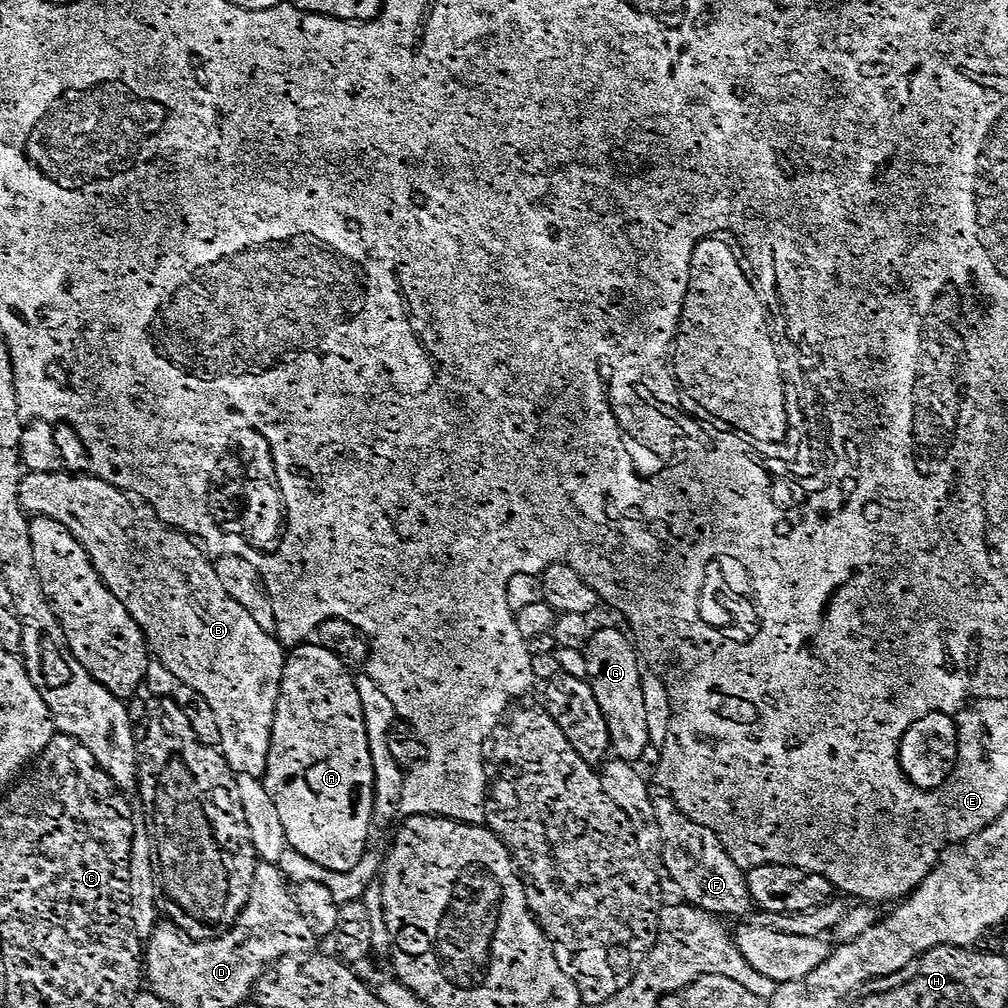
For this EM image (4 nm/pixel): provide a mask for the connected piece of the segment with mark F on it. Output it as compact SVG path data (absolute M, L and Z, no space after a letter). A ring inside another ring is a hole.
M668 794L653 795L654 818L658 818L658 827L662 830L664 858L662 868L668 871L670 879L681 892L683 903L711 912L713 916L744 916L753 911L754 903L748 889L748 877L745 869L734 862L731 854L722 846L718 834L706 826L691 820L676 805Z

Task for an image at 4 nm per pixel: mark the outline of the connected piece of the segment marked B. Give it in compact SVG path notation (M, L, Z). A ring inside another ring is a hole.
M67 470L55 472L54 474L28 472L18 486L18 494L20 495L20 501L25 512L32 516L54 518L54 522L62 522L62 526L66 526L66 530L70 530L70 534L74 534L74 538L78 538L78 542L86 550L86 554L90 558L94 570L98 570L102 582L111 590L114 598L118 598L118 602L122 602L122 606L126 606L130 618L134 618L134 622L138 622L138 626L142 630L145 640L148 642L151 655L165 664L167 670L170 670L174 674L177 682L185 684L188 687L193 687L194 690L202 694L203 698L206 698L207 702L210 702L211 709L214 710L215 717L218 720L218 727L221 731L219 749L223 752L225 758L228 759L228 765L232 767L233 772L237 776L263 778L266 774L268 755L270 754L270 746L272 745L274 714L278 710L278 698L280 697L280 687L282 686L286 648L285 645L276 639L273 633L262 630L262 626L258 626L258 622L254 622L254 617L244 607L238 606L238 602L234 602L234 598L230 598L230 594L226 594L226 589L222 587L222 582L216 573L215 563L209 559L203 547L193 537L184 535L184 533L176 528L169 528L160 519L160 515L153 510L151 504L123 492L120 488L114 487L110 482L100 479L95 474L73 474Z

